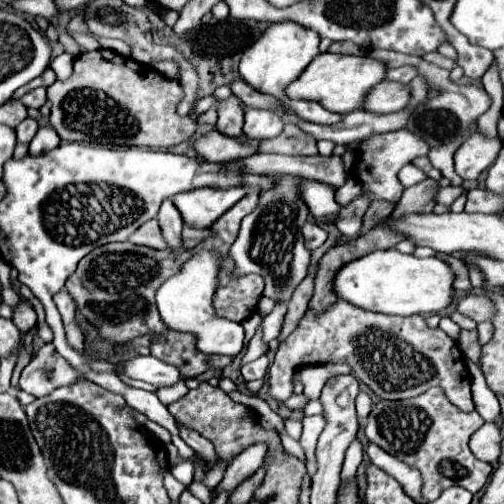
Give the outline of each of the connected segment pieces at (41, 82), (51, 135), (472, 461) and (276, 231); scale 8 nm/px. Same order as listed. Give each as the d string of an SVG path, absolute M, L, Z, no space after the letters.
M48 68L44 74L40 74L36 80L32 80L30 84L26 84L24 88L20 88L16 94L14 94L14 98L16 100L20 100L24 94L28 94L30 90L34 90L34 88L38 88L38 86L50 86L52 82L56 80L56 74L54 74L54 70L52 68Z
M50 126L38 128L36 136L34 136L32 142L30 142L30 152L32 152L34 156L38 156L38 154L42 154L42 152L54 150L58 144L60 144L60 138L56 136L56 130L54 130L54 128L50 128Z
M430 388L428 392L410 400L380 400L374 404L366 418L364 434L372 444L384 448L404 464L420 470L422 496L430 502L450 486L462 486L476 494L488 482L492 466L488 462L480 462L468 448L470 436L482 424L484 420L478 412L460 412L454 404L448 402L440 388Z
M284 176L272 190L260 194L258 208L242 220L240 234L230 248L234 276L256 272L264 278L264 296L276 302L288 302L294 288L304 280L310 264L310 250L302 242L300 228L308 220L308 208L298 196L294 176Z

